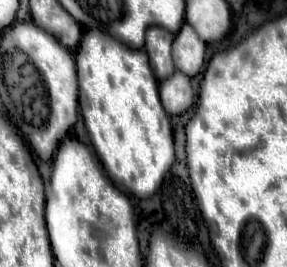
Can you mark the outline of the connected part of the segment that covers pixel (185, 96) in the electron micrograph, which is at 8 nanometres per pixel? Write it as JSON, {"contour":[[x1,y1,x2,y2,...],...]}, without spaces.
{"contour":[[176,71,174,75,170,75,170,79,160,81,160,99,168,115,180,115,194,101,190,79,186,79,182,71]]}

